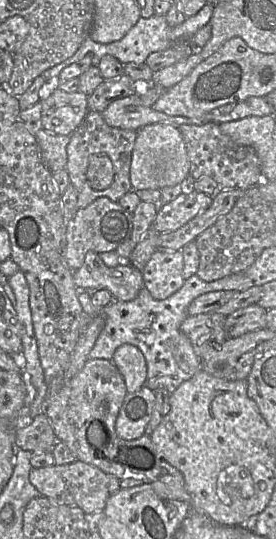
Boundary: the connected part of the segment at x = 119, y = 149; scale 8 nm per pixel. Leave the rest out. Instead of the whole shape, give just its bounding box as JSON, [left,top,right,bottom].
[65,111,137,209]

